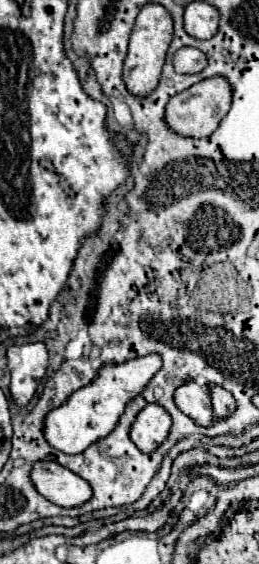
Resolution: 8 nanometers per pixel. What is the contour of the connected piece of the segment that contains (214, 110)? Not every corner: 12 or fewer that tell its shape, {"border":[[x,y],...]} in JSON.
{"border":[[225,78],[175,94],[165,108],[179,136],[205,138],[231,106]]}

